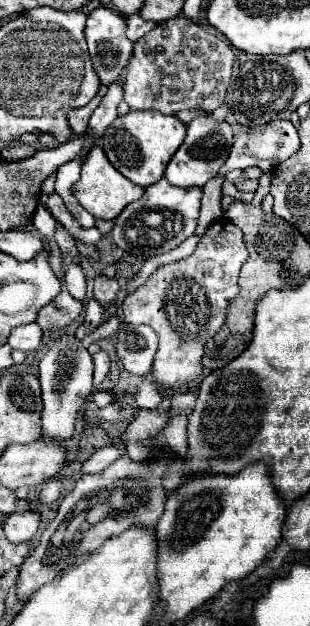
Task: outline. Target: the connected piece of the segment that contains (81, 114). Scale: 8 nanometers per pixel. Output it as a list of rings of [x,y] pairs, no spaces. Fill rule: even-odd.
[[[100,87],[98,93],[96,93],[96,97],[94,97],[88,105],[84,105],[82,109],[72,109],[72,111],[68,111],[68,123],[70,123],[70,129],[72,129],[74,135],[82,135],[82,133],[86,131],[86,123],[88,123],[92,111],[98,107],[98,103],[102,101],[102,97],[106,95],[106,89],[108,89],[108,87]]]

